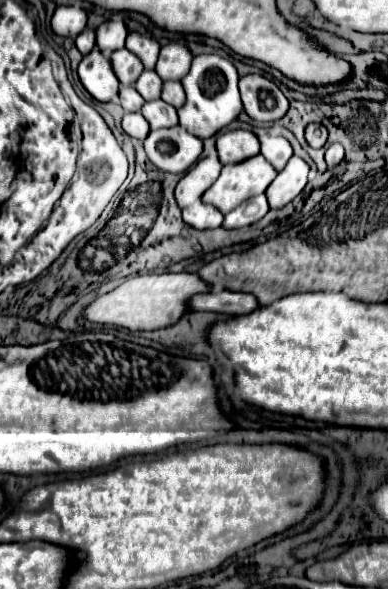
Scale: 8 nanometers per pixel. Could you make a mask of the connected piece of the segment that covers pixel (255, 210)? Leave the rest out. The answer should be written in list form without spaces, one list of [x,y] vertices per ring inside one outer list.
[[[265,195],[251,197],[249,201],[243,201],[239,207],[235,207],[233,211],[229,211],[229,213],[225,215],[223,227],[225,227],[225,229],[239,229],[239,227],[253,225],[253,223],[259,221],[267,211],[269,211],[269,203],[267,203],[267,197],[265,197]]]

